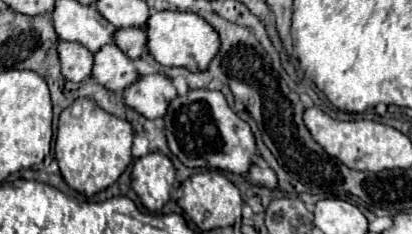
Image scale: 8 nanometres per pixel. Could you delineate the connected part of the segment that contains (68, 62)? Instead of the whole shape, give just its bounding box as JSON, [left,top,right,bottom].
[59,42,93,82]

